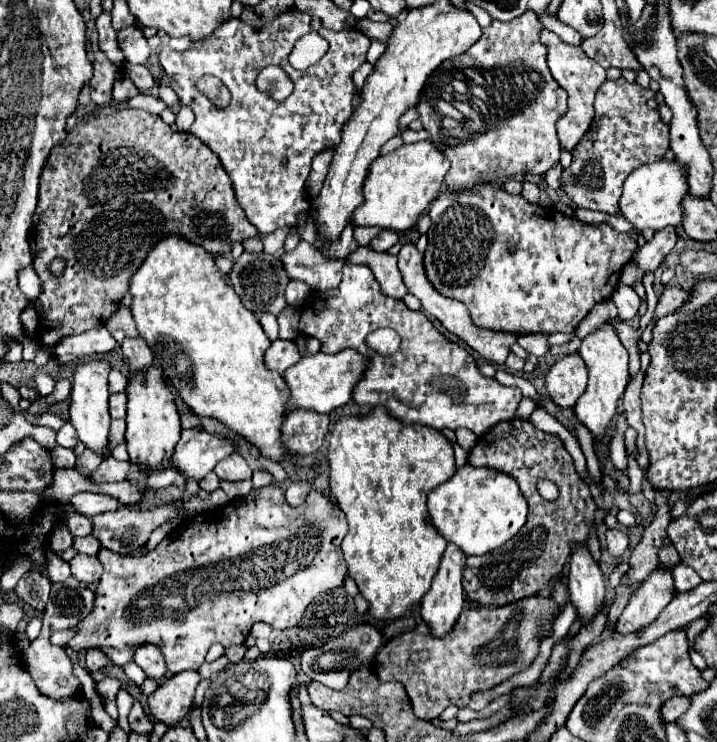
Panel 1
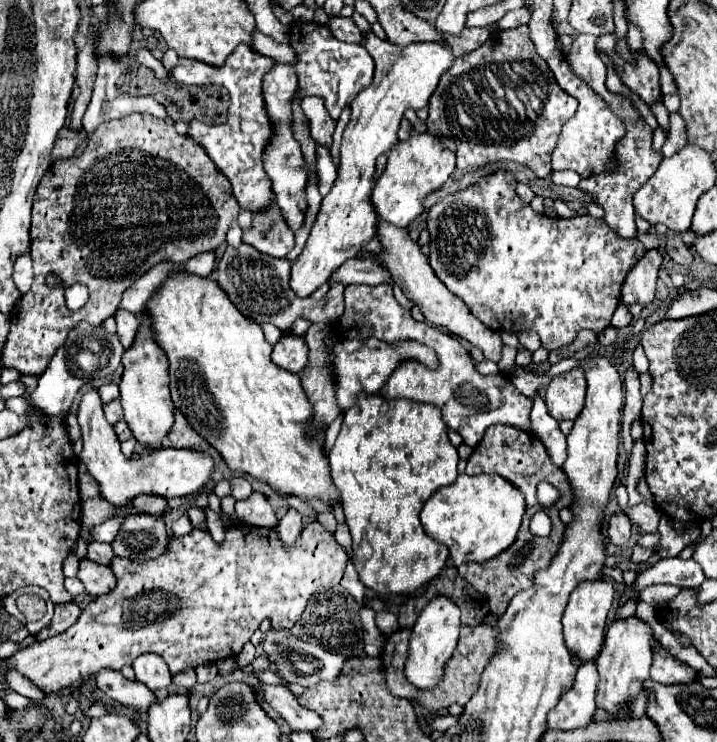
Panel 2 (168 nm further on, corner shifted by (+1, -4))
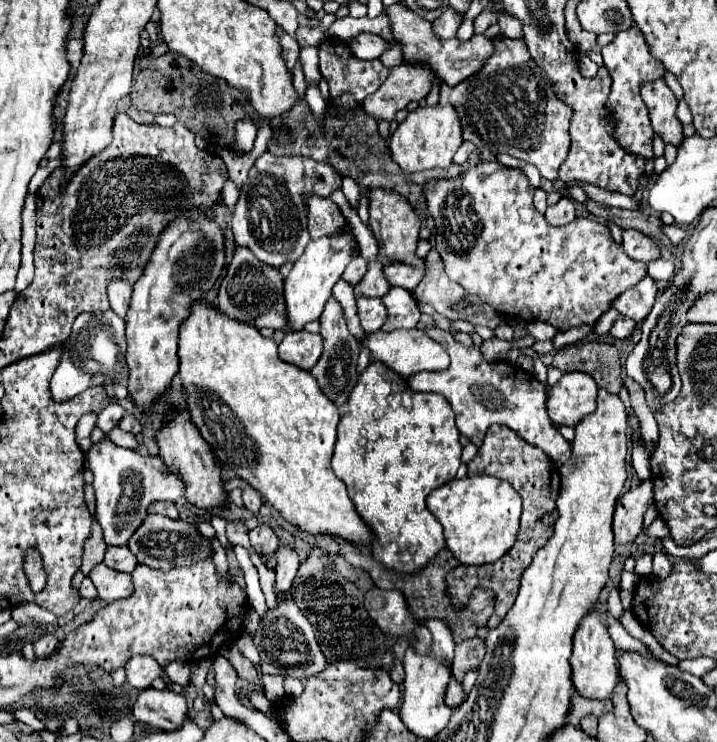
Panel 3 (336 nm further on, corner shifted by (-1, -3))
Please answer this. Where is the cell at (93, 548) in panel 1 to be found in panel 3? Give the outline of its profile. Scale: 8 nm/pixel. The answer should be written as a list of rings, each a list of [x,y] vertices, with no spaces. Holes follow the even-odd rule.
[[[107,546],[103,562],[109,568],[115,568],[119,572],[131,572],[135,568],[135,564],[137,564],[135,556],[127,550],[127,546]]]

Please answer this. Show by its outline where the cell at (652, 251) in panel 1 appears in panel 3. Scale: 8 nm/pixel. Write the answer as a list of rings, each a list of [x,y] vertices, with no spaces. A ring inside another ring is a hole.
[[[645,276],[637,286],[633,286],[631,290],[625,290],[613,302],[613,308],[617,308],[623,316],[633,318],[635,322],[641,322],[651,312],[655,304],[655,296],[657,296],[655,280],[651,276]]]

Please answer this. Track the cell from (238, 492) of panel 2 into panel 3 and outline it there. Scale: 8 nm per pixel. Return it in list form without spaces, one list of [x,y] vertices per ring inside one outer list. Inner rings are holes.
[[[245,484],[241,490],[243,490],[243,502],[245,502],[245,508],[251,510],[253,514],[259,514],[259,508],[261,508],[261,504],[263,504],[261,494],[259,494],[255,488],[251,488],[249,484]]]

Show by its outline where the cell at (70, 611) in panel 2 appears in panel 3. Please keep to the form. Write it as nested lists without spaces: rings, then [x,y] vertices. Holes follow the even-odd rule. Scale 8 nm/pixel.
[[[39,634],[35,640],[33,640],[33,644],[35,644],[35,654],[37,656],[49,656],[53,650],[55,650],[55,646],[57,646],[57,636],[53,636],[53,634]]]

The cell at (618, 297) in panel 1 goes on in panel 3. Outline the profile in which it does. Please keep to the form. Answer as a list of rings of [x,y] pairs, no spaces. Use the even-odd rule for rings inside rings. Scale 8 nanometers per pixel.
[[[621,316],[621,318],[617,318],[617,322],[611,328],[611,336],[619,338],[619,340],[629,338],[631,332],[633,332],[633,328],[635,328],[635,322],[631,318],[627,318],[627,316]]]

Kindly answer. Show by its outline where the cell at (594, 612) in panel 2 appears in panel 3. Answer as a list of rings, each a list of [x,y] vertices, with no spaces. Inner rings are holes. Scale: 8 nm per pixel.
[[[591,610],[587,618],[579,624],[573,636],[573,654],[571,654],[571,668],[573,668],[573,686],[587,698],[609,698],[611,690],[617,682],[617,660],[615,660],[615,646],[607,632],[607,626],[601,624],[601,612]]]

